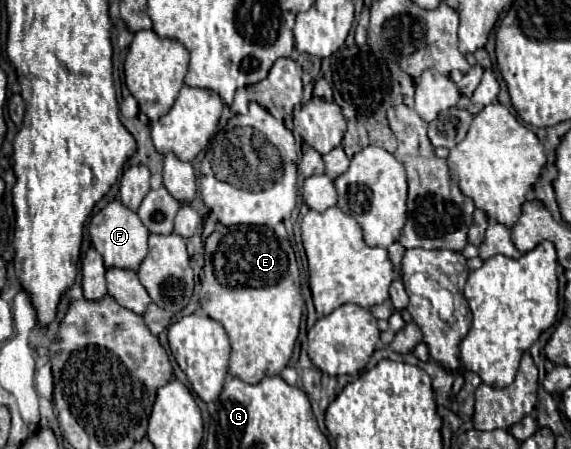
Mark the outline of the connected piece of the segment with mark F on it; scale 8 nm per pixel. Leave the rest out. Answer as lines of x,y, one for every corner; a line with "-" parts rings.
114,199
104,205
96,215
92,215
88,233
92,239
92,245
102,255
106,267
120,267
120,269
132,269
136,271
146,257
148,251
148,231
138,219
134,211
130,211
120,199

